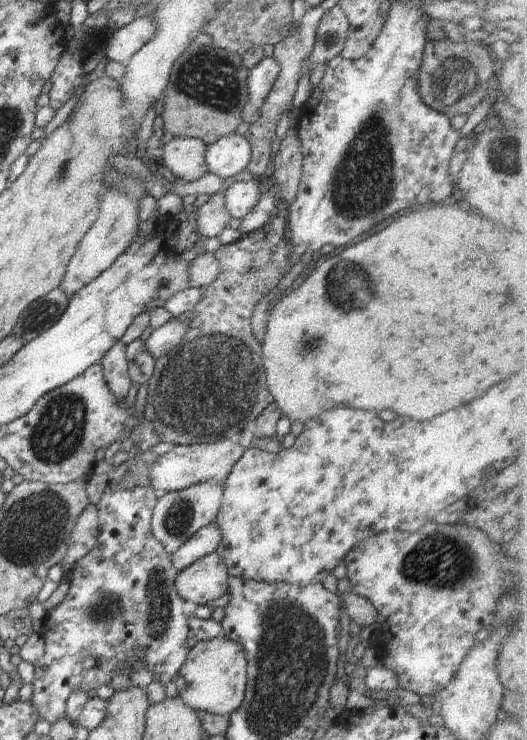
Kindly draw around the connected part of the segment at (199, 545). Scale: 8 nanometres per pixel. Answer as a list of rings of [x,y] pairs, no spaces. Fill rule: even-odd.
[[[216,521],[202,527],[194,536],[187,540],[185,545],[182,545],[171,555],[177,572],[190,566],[195,560],[214,553],[220,541],[221,530]]]

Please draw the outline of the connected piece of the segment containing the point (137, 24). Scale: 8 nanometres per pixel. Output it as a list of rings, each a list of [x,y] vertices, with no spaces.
[[[152,17],[134,19],[124,28],[114,32],[106,48],[107,58],[124,65],[157,33],[158,25]]]

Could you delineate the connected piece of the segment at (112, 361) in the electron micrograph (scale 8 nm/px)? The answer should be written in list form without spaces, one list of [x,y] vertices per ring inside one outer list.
[[[122,341],[116,342],[101,360],[104,380],[118,400],[125,400],[131,386],[127,367],[126,347]]]

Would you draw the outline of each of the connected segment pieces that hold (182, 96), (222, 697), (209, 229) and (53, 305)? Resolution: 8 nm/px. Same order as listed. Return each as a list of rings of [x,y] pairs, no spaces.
[[[212,44],[186,50],[172,65],[166,95],[165,111],[161,115],[166,134],[176,137],[194,137],[205,145],[211,145],[219,138],[231,135],[243,122],[243,110],[249,99],[247,80],[249,70],[244,68],[241,56],[235,52],[214,47]]]
[[[226,637],[197,641],[189,648],[184,664],[177,672],[174,681],[178,696],[191,709],[229,716],[244,700],[247,685],[247,660],[244,647]]]
[[[219,191],[197,210],[197,229],[204,237],[218,236],[230,222],[230,213],[224,202],[224,192]]]
[[[58,288],[36,299],[20,316],[14,334],[23,344],[29,343],[48,330],[64,314],[69,305],[69,296]]]

